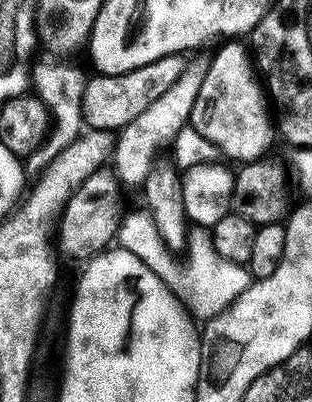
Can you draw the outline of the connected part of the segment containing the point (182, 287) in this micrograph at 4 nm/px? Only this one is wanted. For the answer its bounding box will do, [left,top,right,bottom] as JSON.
[116,211,251,320]

